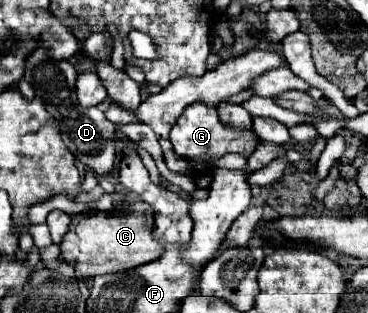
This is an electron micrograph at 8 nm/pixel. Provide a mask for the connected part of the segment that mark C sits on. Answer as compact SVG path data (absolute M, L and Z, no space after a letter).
M86 211L82 215L74 215L70 231L60 243L60 251L62 257L74 265L76 275L82 279L102 273L124 273L162 255L164 247L154 239L152 227L154 213L146 215L142 211Z

